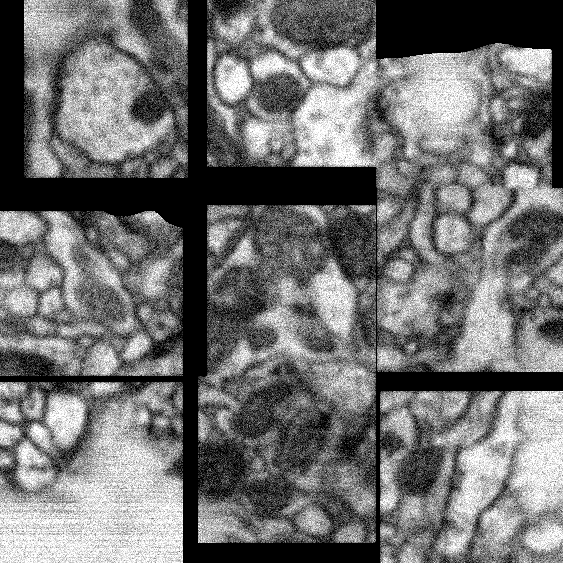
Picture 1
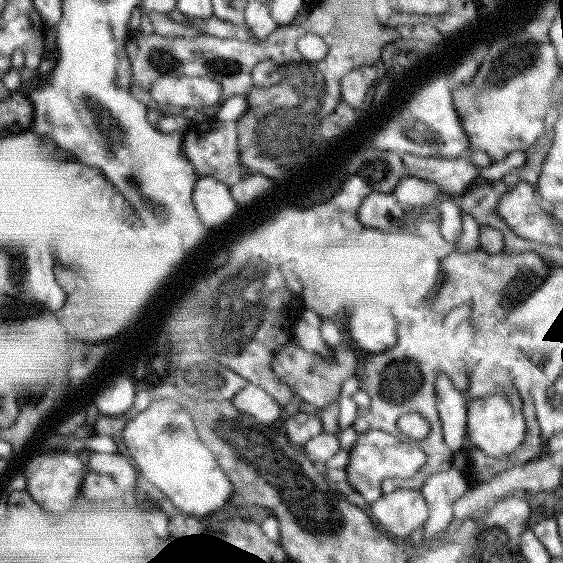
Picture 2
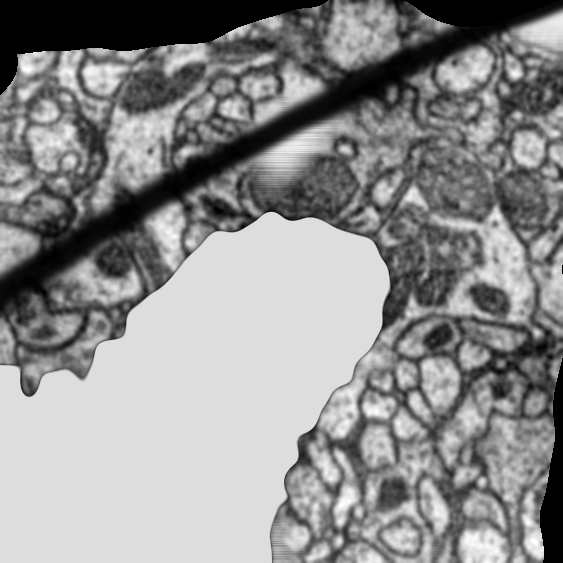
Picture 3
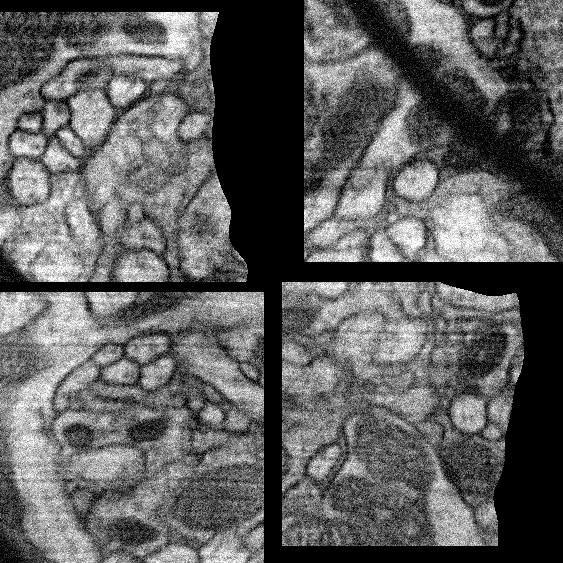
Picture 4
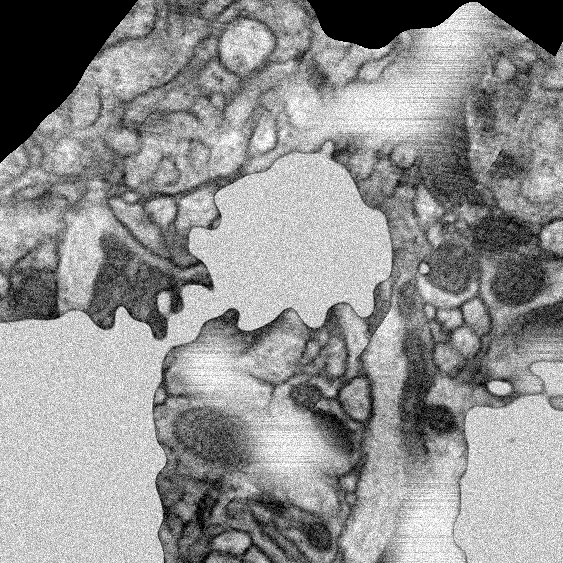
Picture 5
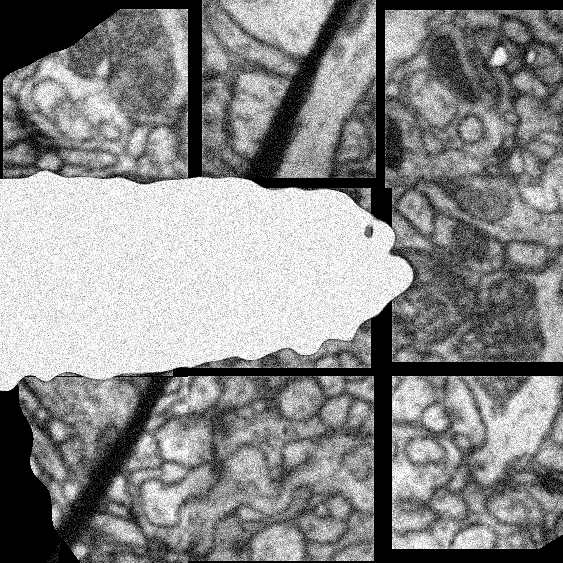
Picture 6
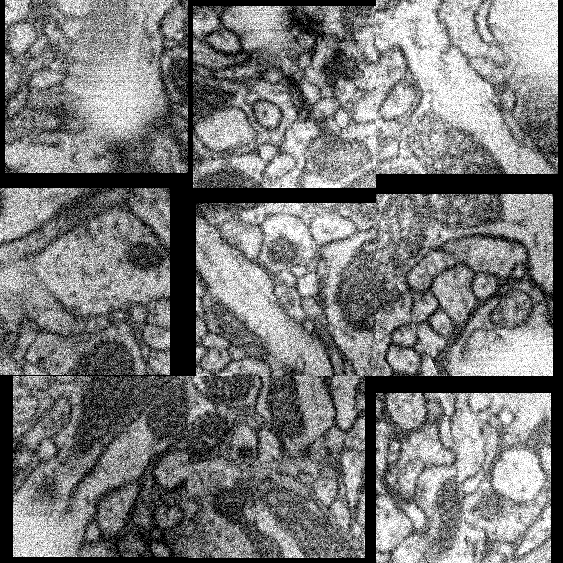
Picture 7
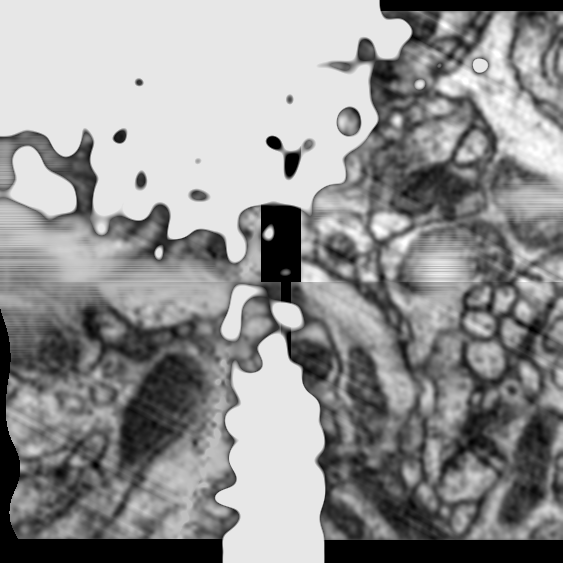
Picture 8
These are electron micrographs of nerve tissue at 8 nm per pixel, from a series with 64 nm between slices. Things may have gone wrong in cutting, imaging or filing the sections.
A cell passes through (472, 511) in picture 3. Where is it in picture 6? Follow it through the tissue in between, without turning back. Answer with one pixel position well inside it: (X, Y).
(320, 531)

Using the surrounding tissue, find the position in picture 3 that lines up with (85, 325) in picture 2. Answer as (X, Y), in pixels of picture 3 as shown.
(38, 338)

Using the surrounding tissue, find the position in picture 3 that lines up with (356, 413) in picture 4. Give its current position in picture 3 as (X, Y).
(421, 136)

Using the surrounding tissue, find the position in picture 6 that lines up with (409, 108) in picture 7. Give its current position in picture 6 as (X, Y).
(527, 268)

